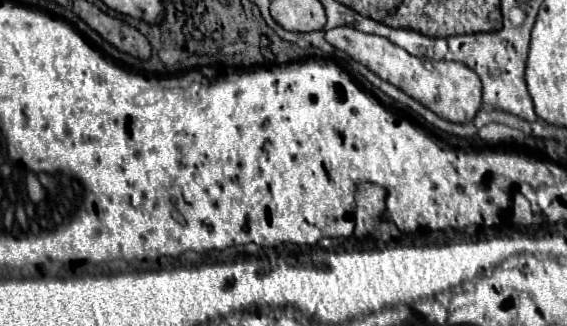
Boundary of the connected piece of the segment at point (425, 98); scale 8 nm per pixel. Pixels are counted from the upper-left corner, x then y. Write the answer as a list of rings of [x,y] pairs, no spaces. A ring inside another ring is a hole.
[[[339,26],[333,30],[325,32],[325,40],[343,52],[347,52],[353,60],[361,62],[367,66],[373,74],[377,74],[381,80],[391,82],[399,90],[403,90],[407,96],[413,100],[421,102],[429,110],[433,110],[439,118],[457,122],[457,124],[467,124],[475,118],[475,114],[481,110],[481,80],[479,76],[467,68],[461,62],[433,62],[433,72],[425,70],[423,60],[417,56],[411,56],[403,48],[391,44],[387,38],[375,36],[375,34],[365,34],[349,26]]]

